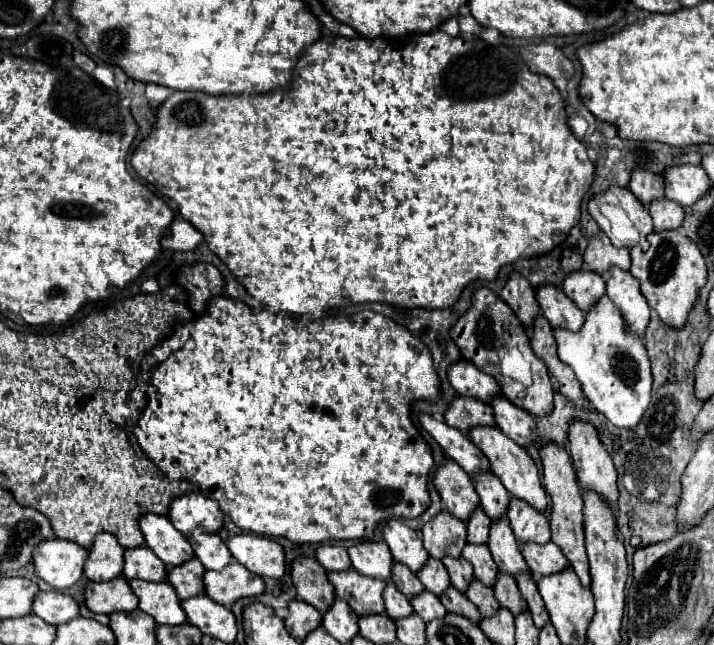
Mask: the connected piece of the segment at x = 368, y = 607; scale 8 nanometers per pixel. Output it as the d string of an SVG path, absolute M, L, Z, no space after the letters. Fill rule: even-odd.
M355 569L341 571L341 573L327 573L329 581L335 587L335 593L339 599L349 603L349 607L359 615L371 615L371 613L385 613L383 603L383 589L385 583L375 577L365 577L357 573Z

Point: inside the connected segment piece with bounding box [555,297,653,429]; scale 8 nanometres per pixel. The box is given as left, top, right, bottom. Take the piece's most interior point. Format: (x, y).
(613, 368)

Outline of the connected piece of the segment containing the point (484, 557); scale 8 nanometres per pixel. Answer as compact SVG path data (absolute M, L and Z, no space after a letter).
M465 545L463 557L473 565L475 577L485 583L487 587L493 587L497 581L497 565L493 565L493 557L487 547L481 545Z

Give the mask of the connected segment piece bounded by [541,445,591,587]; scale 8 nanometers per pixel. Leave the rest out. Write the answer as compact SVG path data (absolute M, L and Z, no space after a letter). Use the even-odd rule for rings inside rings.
M547 445L541 449L541 459L543 459L543 485L551 495L551 533L553 533L551 541L563 549L565 557L571 561L573 571L581 579L581 585L591 587L589 559L585 549L585 529L583 529L583 497L571 457L567 449L557 445Z

